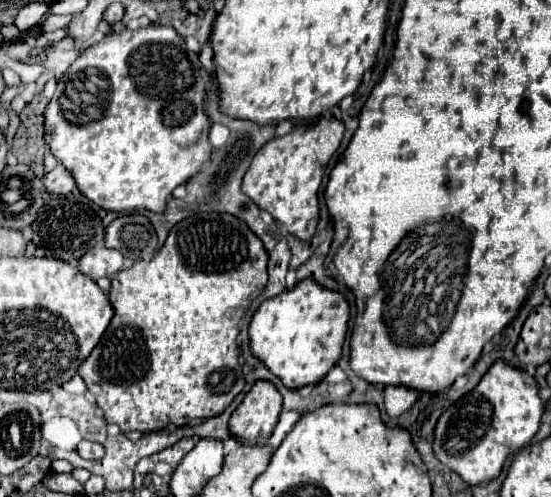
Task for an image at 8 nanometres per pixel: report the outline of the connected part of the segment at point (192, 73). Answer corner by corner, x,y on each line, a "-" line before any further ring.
147,25
141,29
123,29
121,33
109,33
105,35
99,43
87,47
77,61
73,61
73,65
67,69
67,73
59,79
55,95
45,111
45,133
47,133
47,145
51,149
51,153
63,163
63,167
75,177
77,187
81,189
81,193
91,199
93,203
97,203
99,207
107,211
133,211
137,209
149,209
155,213
161,213
173,193
175,187
183,185
187,179
191,179
193,175
199,173
201,165
211,157
211,143
207,141
207,133
211,129
211,121
205,115
205,85
209,81
209,73
205,71
205,67
199,61
199,53
189,51
185,45
185,39
181,35
177,35
177,31
173,27
165,27
165,25

